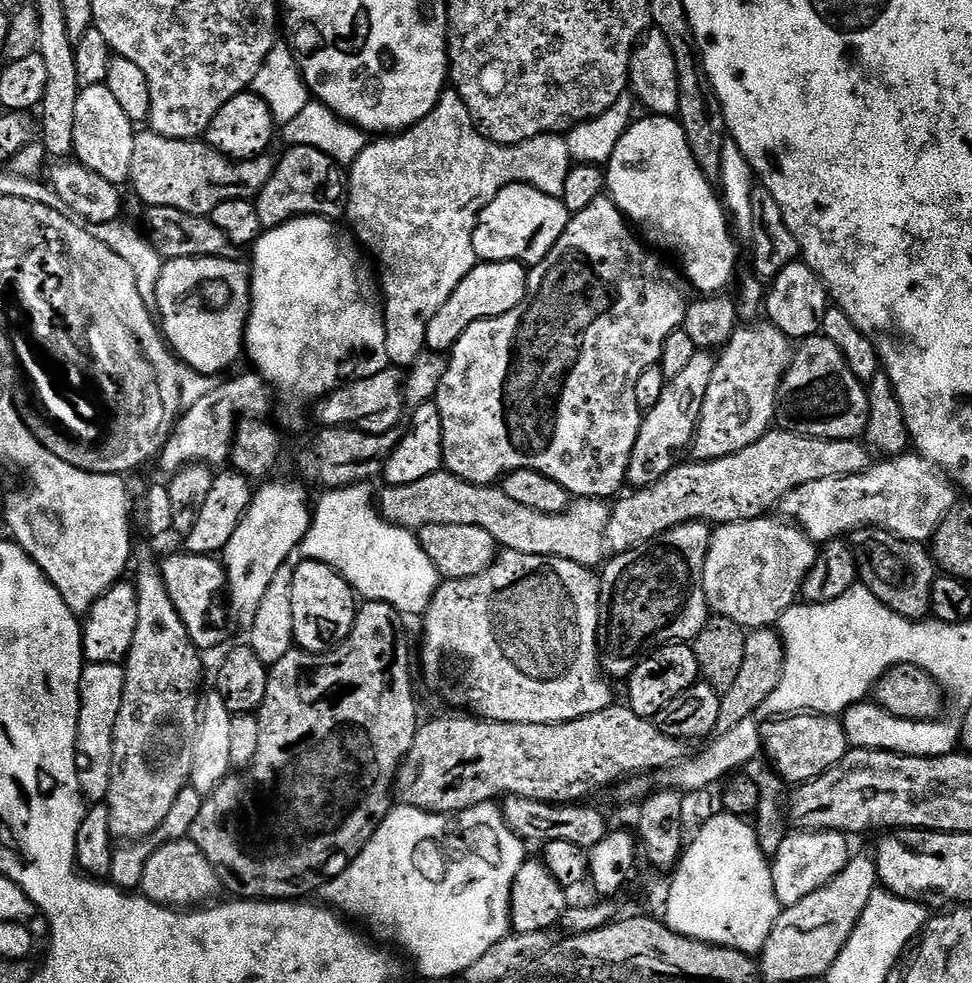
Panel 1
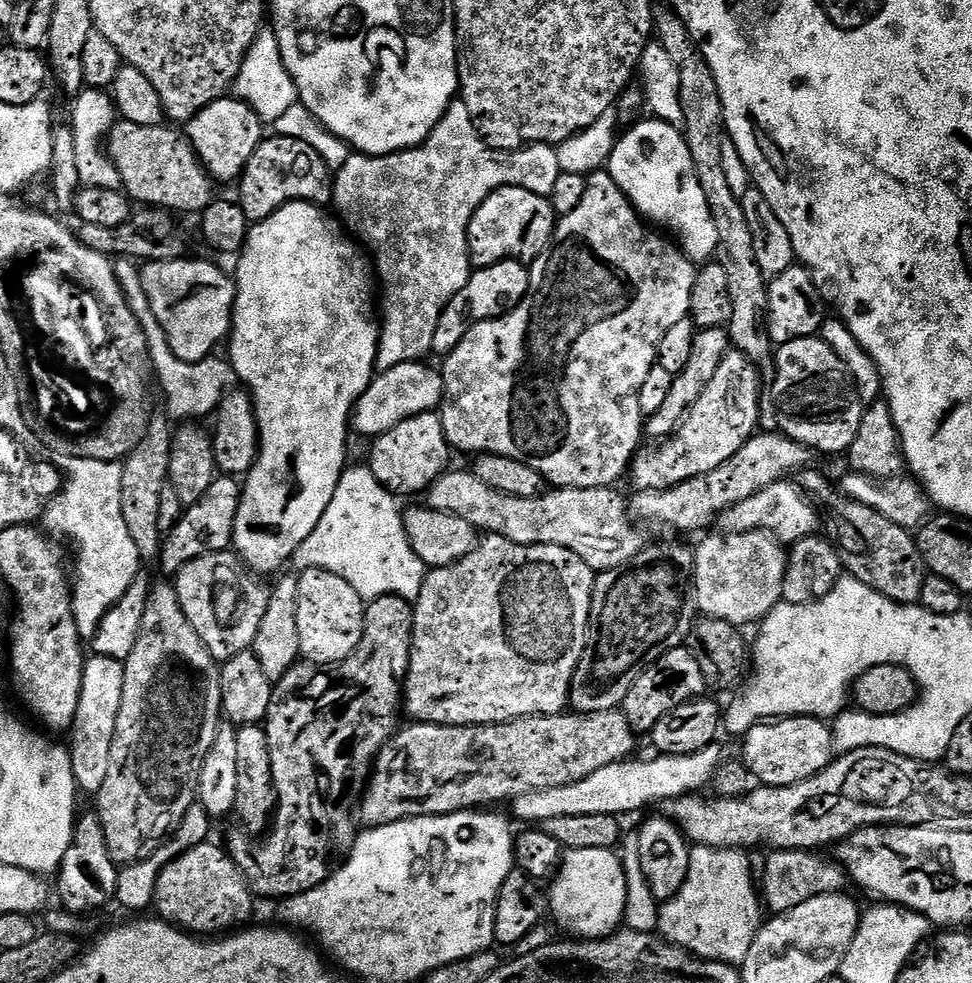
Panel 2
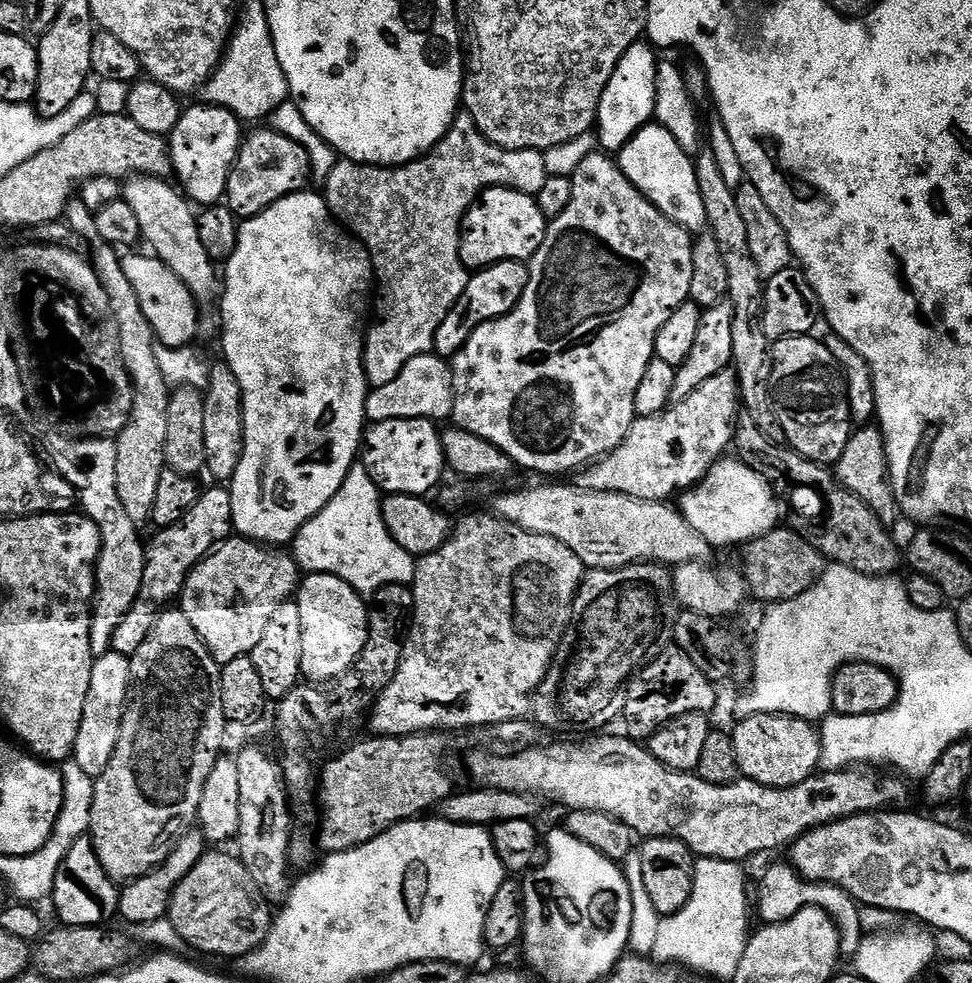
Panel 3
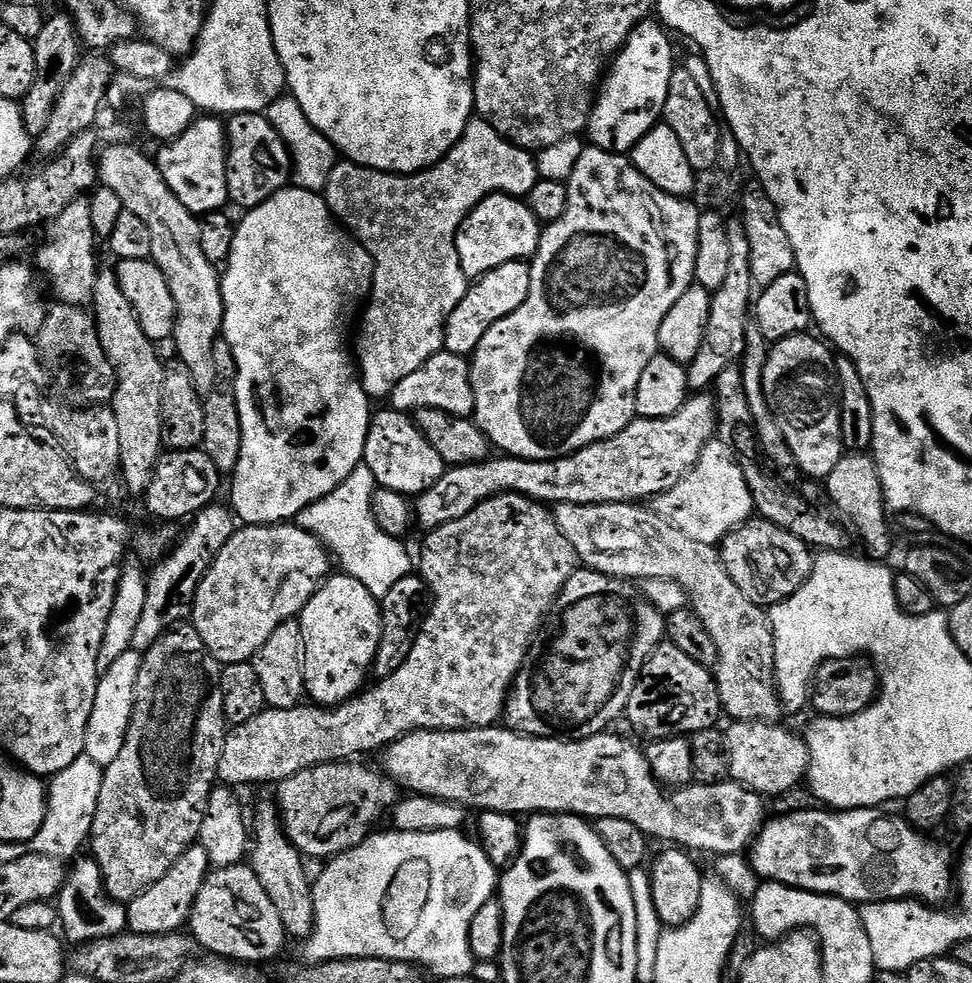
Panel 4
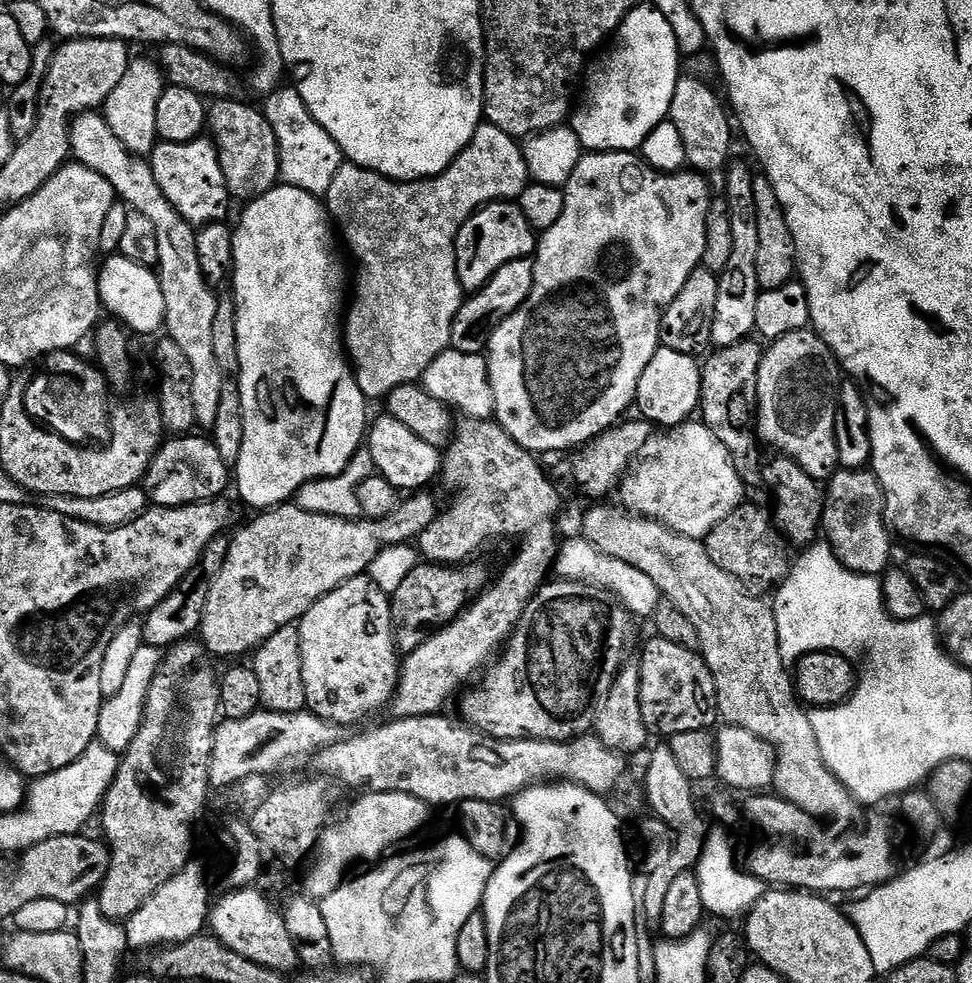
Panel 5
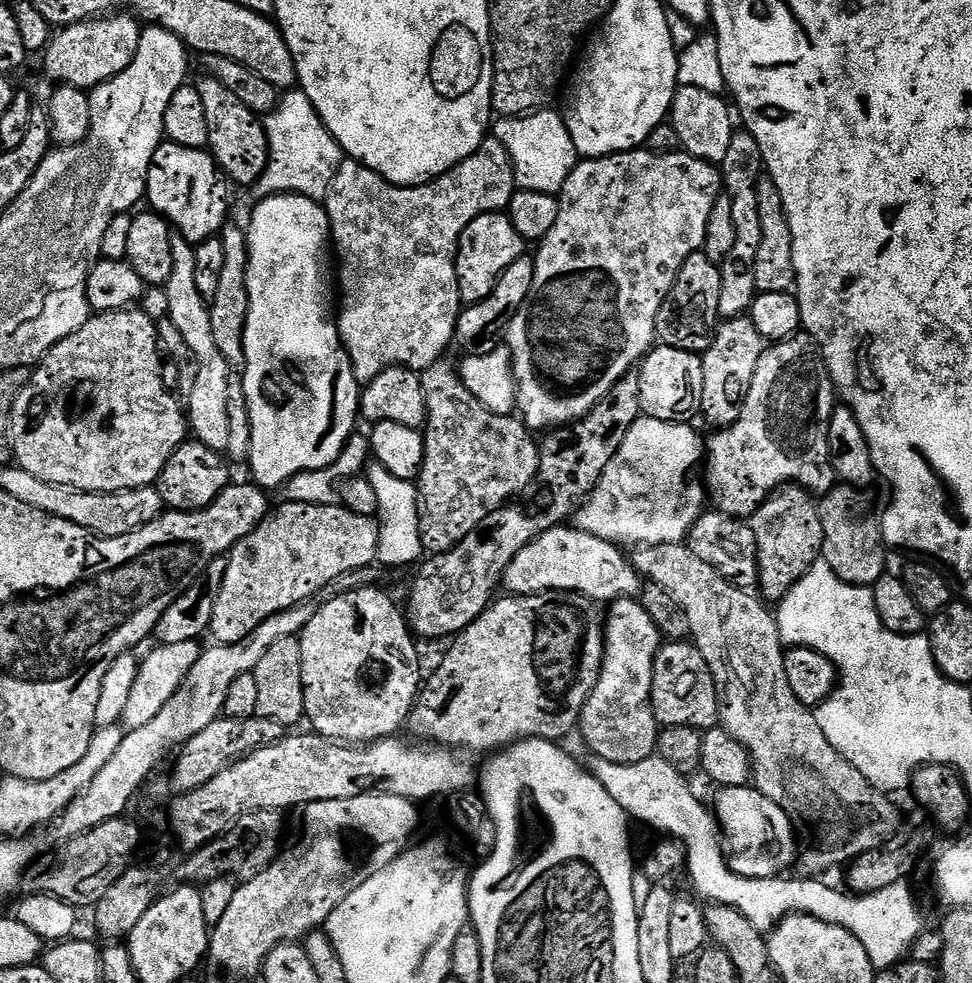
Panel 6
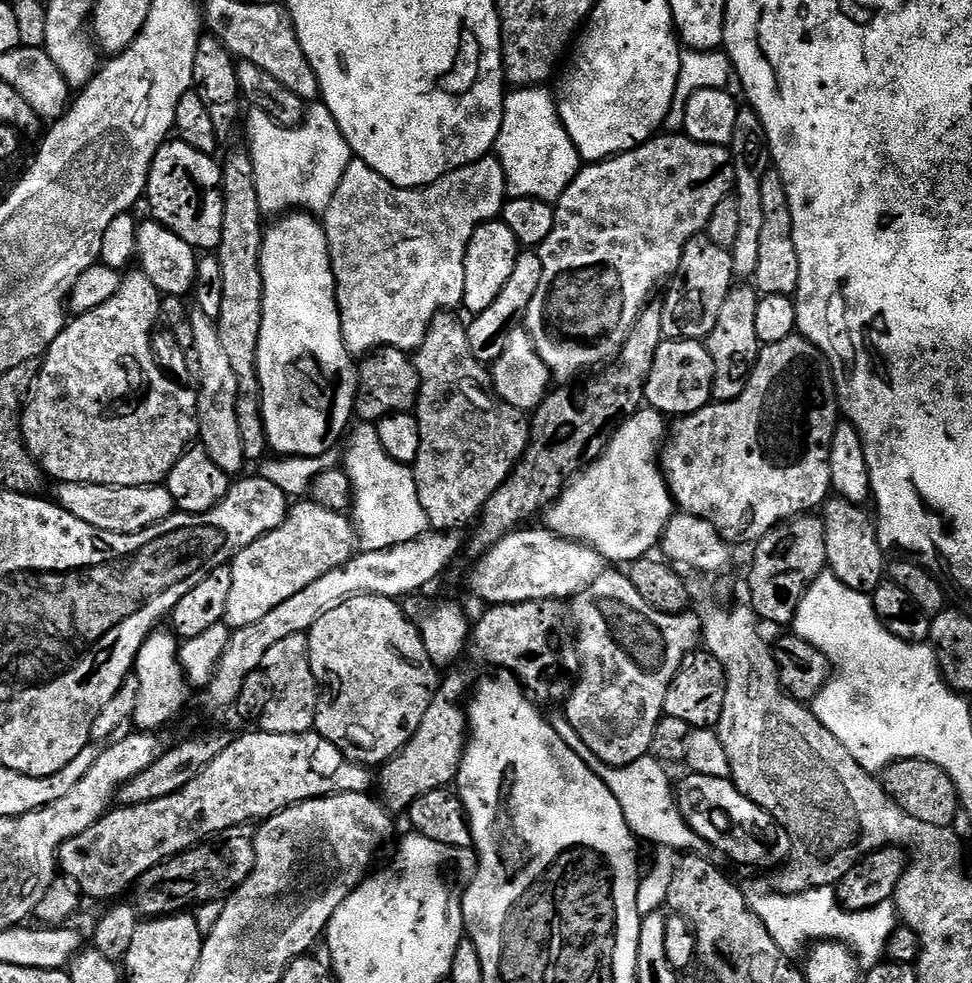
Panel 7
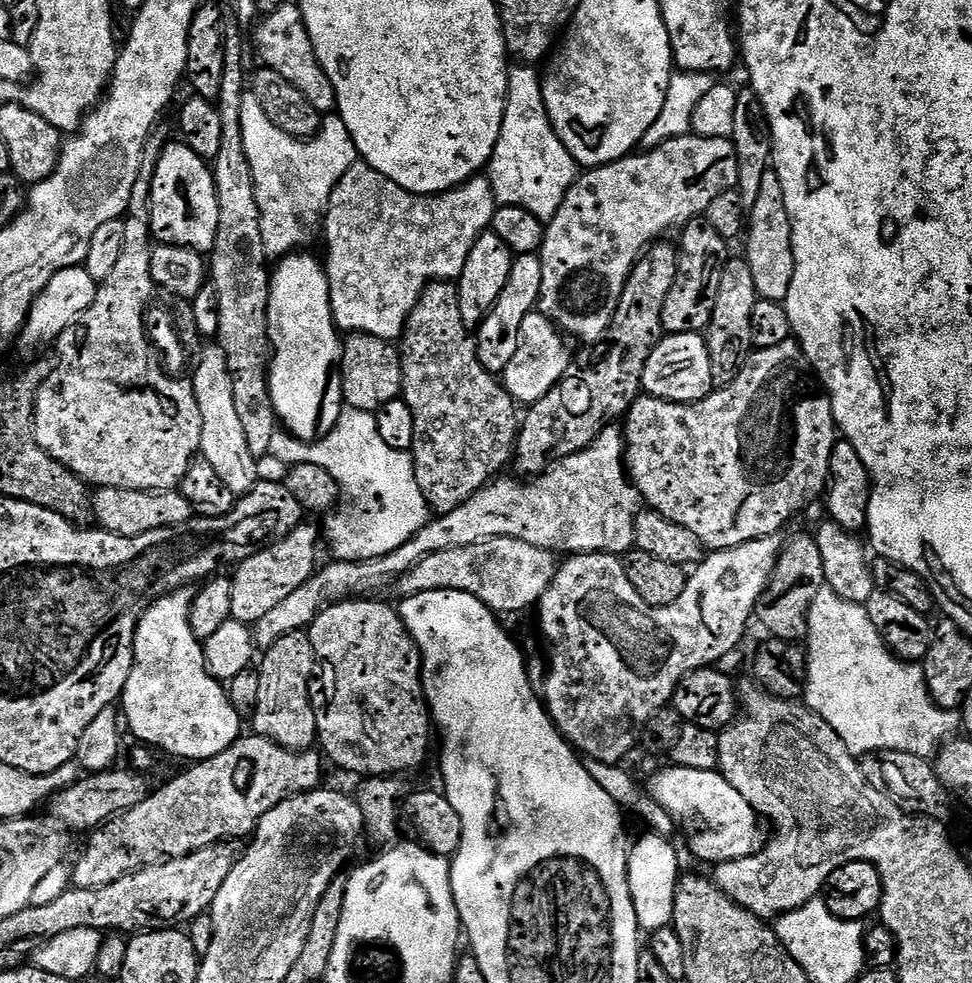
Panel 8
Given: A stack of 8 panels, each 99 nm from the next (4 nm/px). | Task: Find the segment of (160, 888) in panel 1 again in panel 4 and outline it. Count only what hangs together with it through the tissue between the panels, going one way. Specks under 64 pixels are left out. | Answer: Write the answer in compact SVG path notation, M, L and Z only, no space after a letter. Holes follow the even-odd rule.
M247 863L232 864L217 872L215 869L209 875L204 889L192 903L190 932L203 951L205 948L216 955L213 957L231 958L236 962L272 960L283 950L286 941L282 918L278 918L270 894L262 890L262 882L258 882L254 870Z

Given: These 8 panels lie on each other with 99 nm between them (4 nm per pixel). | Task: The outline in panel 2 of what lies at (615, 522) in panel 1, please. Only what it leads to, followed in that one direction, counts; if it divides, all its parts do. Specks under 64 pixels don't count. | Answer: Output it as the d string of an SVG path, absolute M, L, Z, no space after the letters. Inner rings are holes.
M761 431L759 434L751 436L742 446L742 450L738 450L738 454L734 454L734 458L722 462L722 466L718 466L718 470L710 470L710 474L690 478L678 486L667 488L661 492L636 492L633 495L634 498L631 497L630 500L630 512L637 521L645 520L648 524L665 524L666 527L677 528L680 532L701 531L700 533L703 533L708 530L703 530L703 528L708 528L711 524L715 525L727 508L734 506L738 502L746 502L746 498L766 490L766 486L777 484L778 481L791 477L797 472L803 472L805 468L813 463L812 459L814 459L812 449L804 444L790 439L779 431Z

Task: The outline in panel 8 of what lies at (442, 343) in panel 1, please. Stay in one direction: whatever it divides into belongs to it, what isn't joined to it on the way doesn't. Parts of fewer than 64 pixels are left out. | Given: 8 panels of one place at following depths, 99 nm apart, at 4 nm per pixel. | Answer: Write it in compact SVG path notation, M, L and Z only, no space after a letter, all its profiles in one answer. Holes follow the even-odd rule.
M539 255L516 256L512 261L510 278L506 278L506 286L502 286L502 294L498 294L498 302L494 302L490 314L474 332L476 353L487 372L504 373L514 354L518 354L522 322L526 322L526 314L533 312L539 305L541 290L542 262Z

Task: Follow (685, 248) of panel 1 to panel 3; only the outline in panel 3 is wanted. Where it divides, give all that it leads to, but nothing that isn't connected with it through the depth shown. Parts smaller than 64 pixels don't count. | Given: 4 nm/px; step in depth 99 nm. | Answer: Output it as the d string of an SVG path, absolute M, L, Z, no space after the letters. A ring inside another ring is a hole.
M649 122L636 131L636 136L618 153L620 169L626 178L655 208L662 210L678 226L693 234L700 234L709 227L706 206L702 206L702 194L698 190L698 178L693 157L686 155L682 146L674 142L670 130Z

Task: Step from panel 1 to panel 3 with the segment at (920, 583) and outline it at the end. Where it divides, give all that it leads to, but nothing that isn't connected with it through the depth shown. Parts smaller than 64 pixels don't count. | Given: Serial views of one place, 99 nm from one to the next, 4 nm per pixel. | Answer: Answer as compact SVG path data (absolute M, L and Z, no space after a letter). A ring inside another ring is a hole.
M747 414L741 415L737 423L734 448L740 451L737 452L739 459L759 472L781 497L792 496L796 492L796 500L800 504L806 503L811 496L817 496L824 503L824 525L803 529L802 535L829 561L844 564L867 576L891 576L897 571L895 568L902 564L901 545L900 548L896 545L895 538L888 533L891 531L881 525L875 514L853 492L841 486L825 465L799 456L793 448L767 440Z

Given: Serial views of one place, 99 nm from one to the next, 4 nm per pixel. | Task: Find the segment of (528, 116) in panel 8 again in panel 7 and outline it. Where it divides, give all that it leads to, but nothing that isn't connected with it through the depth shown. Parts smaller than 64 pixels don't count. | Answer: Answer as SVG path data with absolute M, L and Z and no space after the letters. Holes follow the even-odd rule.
M544 86L518 88L505 95L502 126L494 152L506 174L509 193L522 198L559 200L582 167L578 150L560 121L556 97Z

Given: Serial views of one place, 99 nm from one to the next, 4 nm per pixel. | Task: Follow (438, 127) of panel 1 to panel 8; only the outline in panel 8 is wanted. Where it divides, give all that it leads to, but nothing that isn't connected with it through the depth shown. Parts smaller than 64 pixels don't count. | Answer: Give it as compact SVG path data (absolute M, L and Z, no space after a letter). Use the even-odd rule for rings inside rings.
M366 163L350 166L350 170L342 174L338 186L334 186L322 216L324 236L328 239L326 271L330 306L337 329L344 334L365 332L389 342L399 341L418 298L428 285L459 281L466 258L470 258L470 250L474 250L474 242L491 229L497 207L492 183L484 174L474 176L448 192L420 196L378 174L378 170Z

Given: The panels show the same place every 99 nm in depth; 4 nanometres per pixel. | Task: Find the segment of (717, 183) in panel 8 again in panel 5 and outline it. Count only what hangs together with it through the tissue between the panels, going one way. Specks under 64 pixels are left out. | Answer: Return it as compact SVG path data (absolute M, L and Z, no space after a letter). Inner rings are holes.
M588 152L581 155L574 174L570 174L564 185L566 210L562 218L550 226L538 240L534 253L534 286L528 300L510 318L506 318L492 332L488 339L486 359L488 361L488 381L494 394L494 419L518 444L533 454L540 452L564 452L579 449L608 431L621 419L627 408L633 407L638 382L642 370L650 366L650 358L662 347L660 342L660 323L668 304L678 298L678 290L686 286L686 278L701 267L706 250L706 214L710 210L714 193L708 189L703 175L695 170L679 172L659 172L650 167L636 152Z

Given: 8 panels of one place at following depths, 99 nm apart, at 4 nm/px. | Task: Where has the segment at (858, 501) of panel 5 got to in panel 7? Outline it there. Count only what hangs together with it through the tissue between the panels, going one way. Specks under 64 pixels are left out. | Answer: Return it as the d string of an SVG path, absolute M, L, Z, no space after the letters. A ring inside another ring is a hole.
M829 498L822 505L822 519L826 530L827 571L835 574L838 582L850 586L850 590L875 592L886 580L886 553L878 542L873 513L849 500Z

